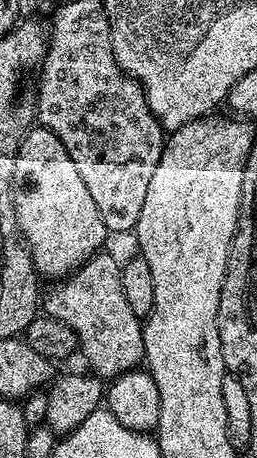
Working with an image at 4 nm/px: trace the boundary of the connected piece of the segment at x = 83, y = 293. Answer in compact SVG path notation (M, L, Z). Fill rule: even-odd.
M101 251L83 265L76 269L69 277L57 280L52 290L47 290L42 301L42 309L45 314L67 326L76 332L79 348L84 349L84 357L89 361L91 372L101 379L111 379L128 373L137 368L144 361L144 330L141 318L134 315L130 303L122 292L122 279L120 271L121 262L115 261L107 251Z

